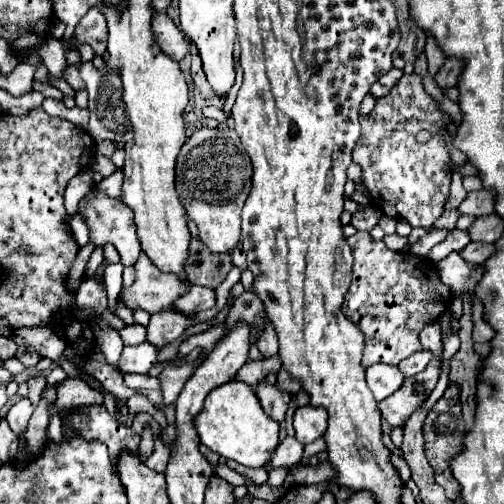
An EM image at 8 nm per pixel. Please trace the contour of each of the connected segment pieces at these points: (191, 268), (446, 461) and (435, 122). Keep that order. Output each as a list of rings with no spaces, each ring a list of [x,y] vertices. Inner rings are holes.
[[[192,239],[192,257],[188,259],[188,281],[216,289],[232,269],[230,253],[212,253],[202,241]]]
[[[450,383],[444,395],[438,399],[438,403],[428,413],[428,421],[424,421],[424,439],[426,439],[426,457],[428,463],[434,469],[434,479],[440,487],[444,487],[444,493],[450,501],[460,499],[460,485],[456,483],[452,471],[450,471],[450,459],[454,459],[464,449],[464,419],[462,419],[462,403],[460,403],[460,387]]]
[[[416,73],[404,75],[386,97],[376,101],[376,107],[372,109],[372,113],[360,119],[362,133],[360,133],[360,139],[356,141],[356,147],[352,149],[352,161],[362,167],[362,185],[368,189],[374,201],[374,207],[378,207],[388,217],[408,221],[412,227],[432,227],[432,223],[442,215],[444,203],[450,191],[450,173],[448,173],[450,153],[440,133],[450,123],[452,123],[450,115],[444,113],[438,107],[438,103],[432,99],[432,95],[424,91],[422,77]],[[422,129],[432,133],[432,139],[428,143],[416,141],[416,133]]]

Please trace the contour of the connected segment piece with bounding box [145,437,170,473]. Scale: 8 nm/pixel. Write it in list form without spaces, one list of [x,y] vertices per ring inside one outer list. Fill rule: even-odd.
[[[160,438],[154,441],[154,452],[152,456],[145,461],[145,464],[153,470],[164,473],[170,458],[170,449],[163,444]]]

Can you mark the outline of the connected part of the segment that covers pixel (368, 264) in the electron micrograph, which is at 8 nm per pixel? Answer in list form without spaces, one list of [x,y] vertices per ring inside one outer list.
[[[356,231],[356,235],[346,241],[354,255],[354,267],[342,313],[364,333],[362,367],[376,363],[398,365],[422,349],[418,333],[428,321],[438,319],[444,309],[448,309],[450,289],[438,281],[436,267],[426,257],[392,251],[384,241],[374,241],[368,231]]]

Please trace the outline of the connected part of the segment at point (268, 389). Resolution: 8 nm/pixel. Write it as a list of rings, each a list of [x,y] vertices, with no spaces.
[[[262,381],[256,385],[256,395],[262,403],[262,409],[276,421],[286,417],[286,409],[290,403],[290,395],[288,391],[278,389],[276,385],[270,385],[268,381]]]

